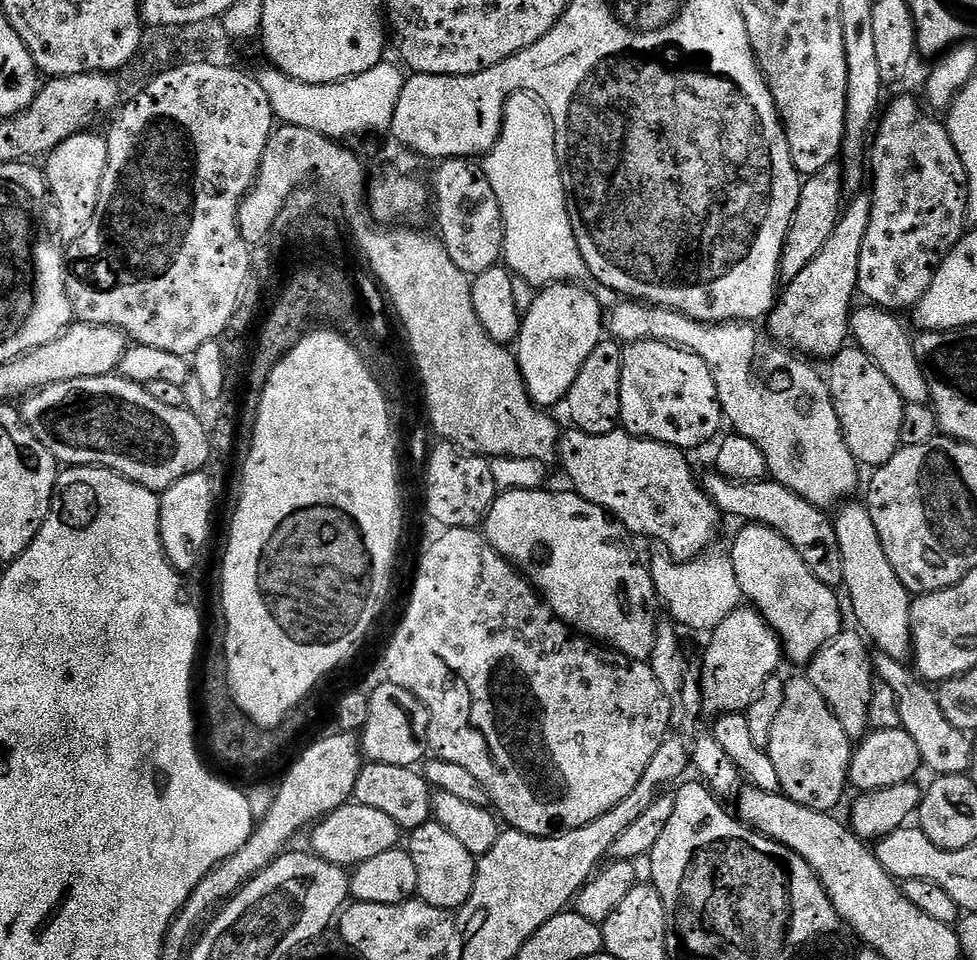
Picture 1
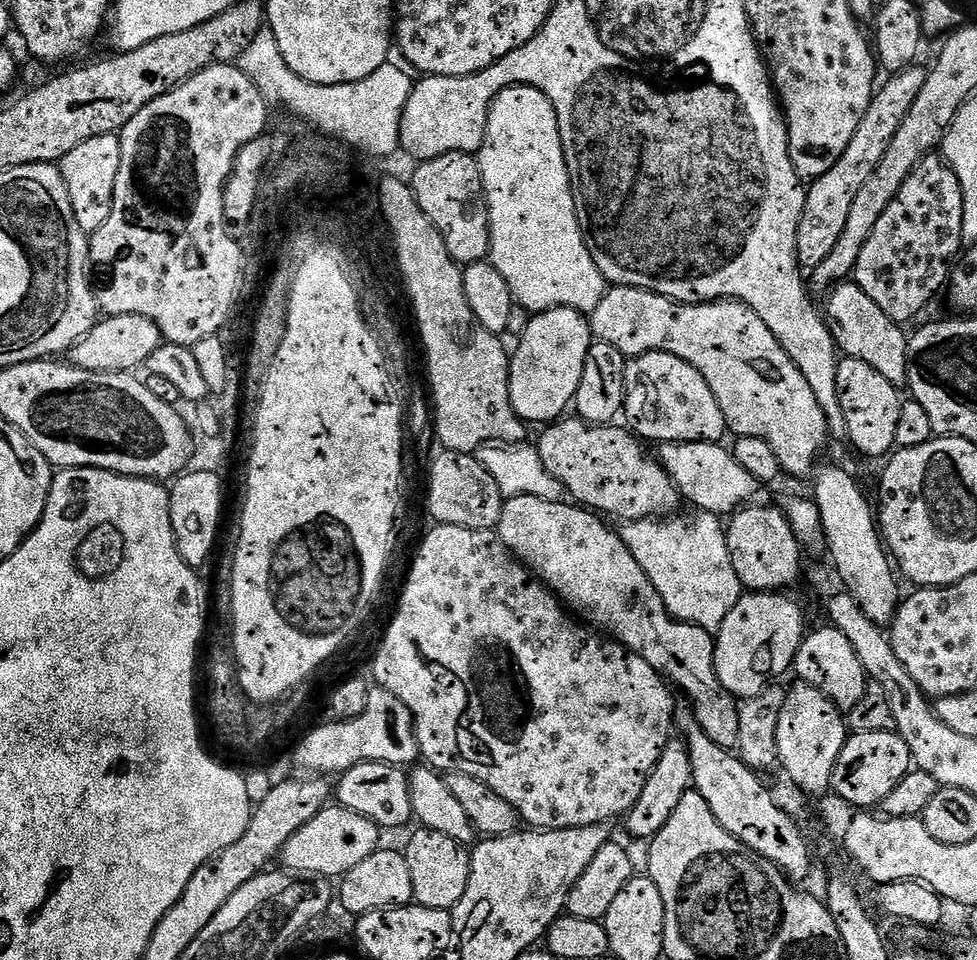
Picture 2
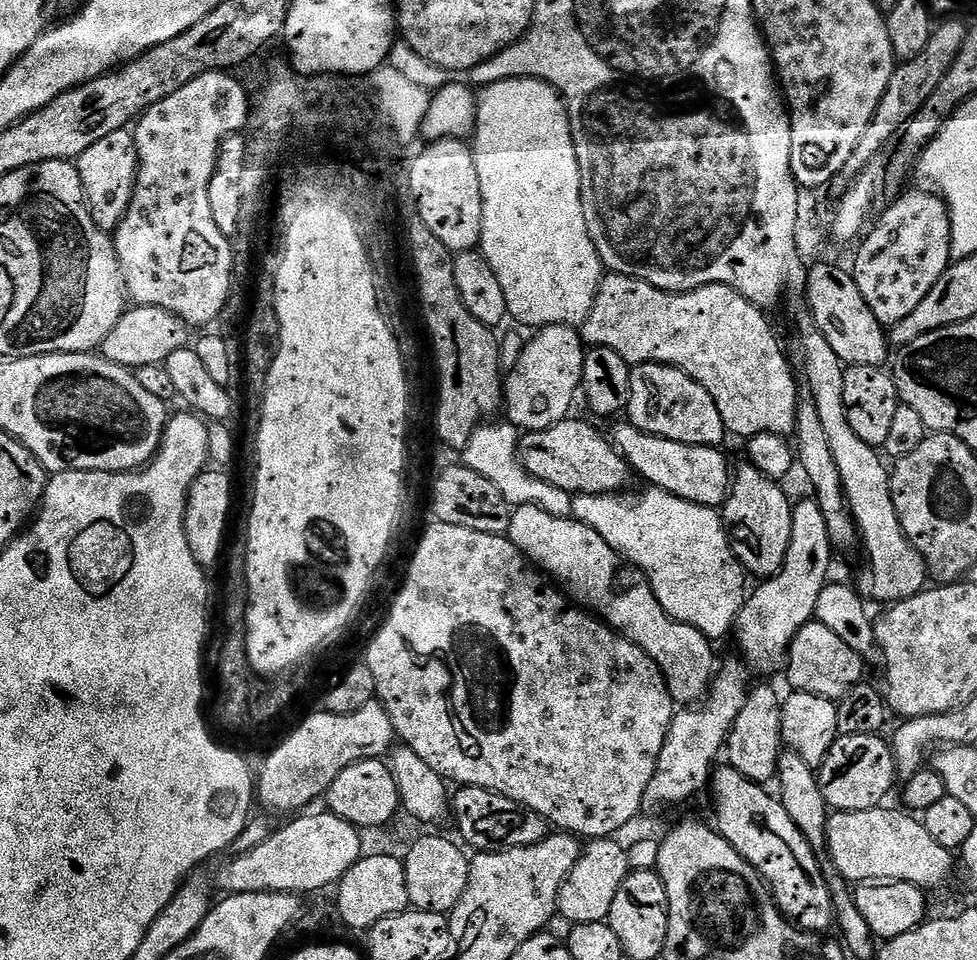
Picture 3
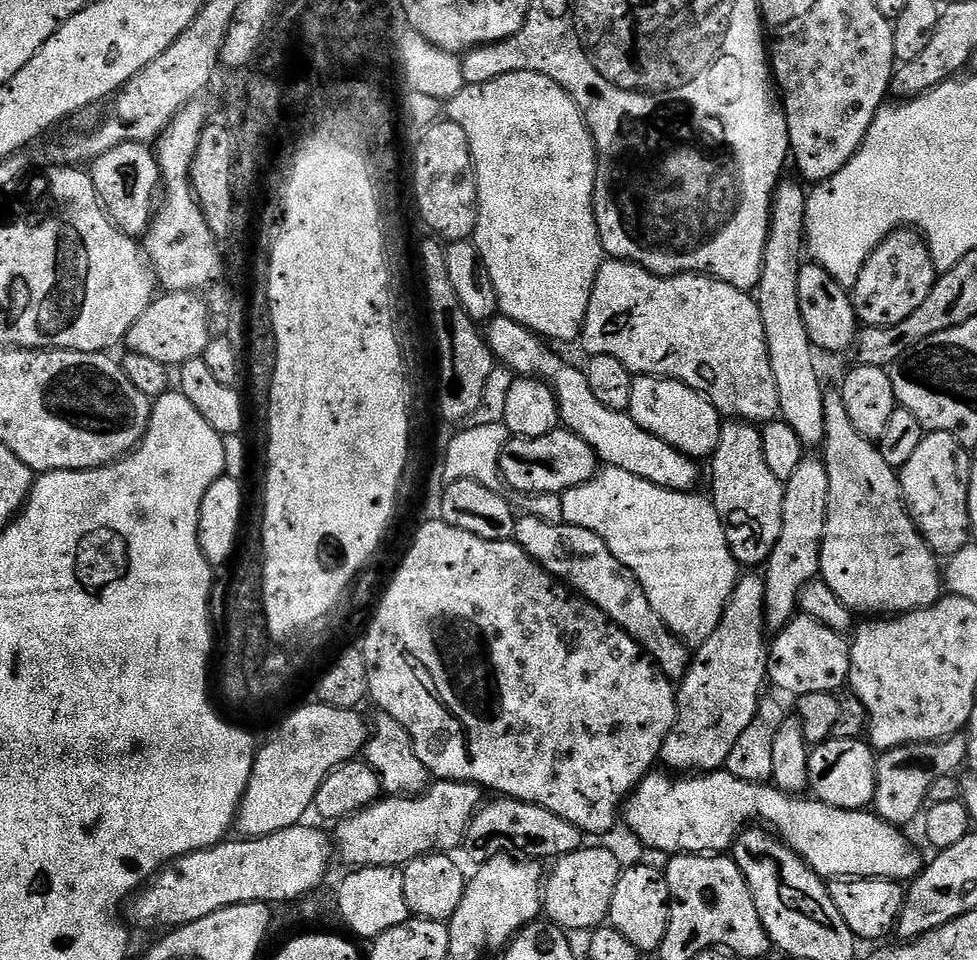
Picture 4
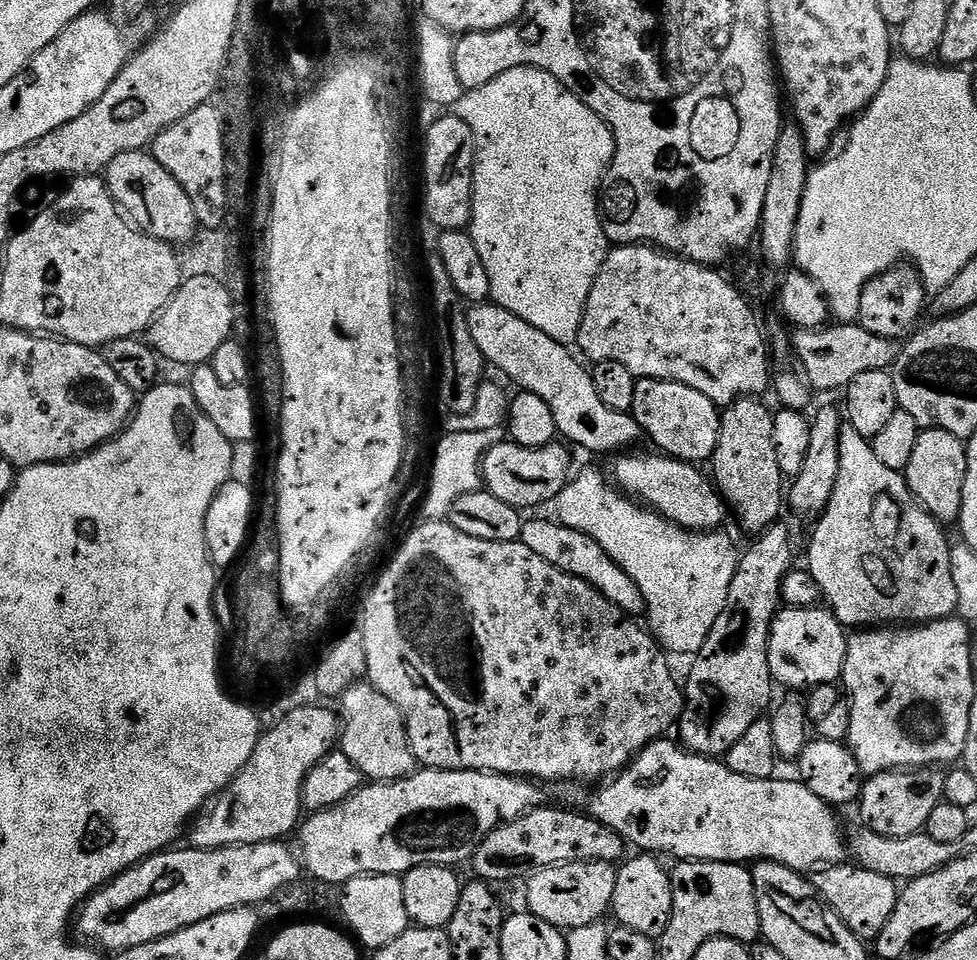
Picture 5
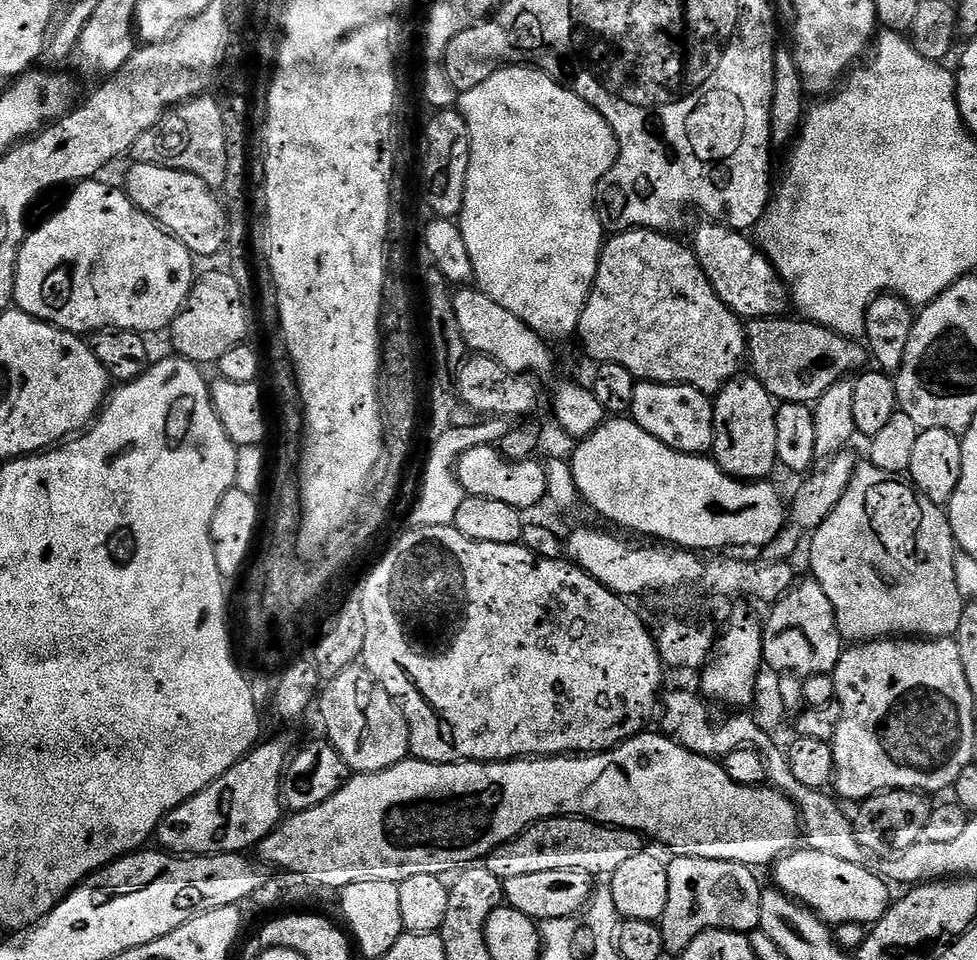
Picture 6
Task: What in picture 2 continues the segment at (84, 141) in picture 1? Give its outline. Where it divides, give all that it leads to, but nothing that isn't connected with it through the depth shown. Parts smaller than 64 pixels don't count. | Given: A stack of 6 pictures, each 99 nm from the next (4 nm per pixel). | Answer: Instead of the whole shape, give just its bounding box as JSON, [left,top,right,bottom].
[58,133,122,234]

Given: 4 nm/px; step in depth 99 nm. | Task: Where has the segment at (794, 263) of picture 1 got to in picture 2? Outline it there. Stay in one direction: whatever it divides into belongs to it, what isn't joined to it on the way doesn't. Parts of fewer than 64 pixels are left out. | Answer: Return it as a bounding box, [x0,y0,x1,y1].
[796,66,928,270]

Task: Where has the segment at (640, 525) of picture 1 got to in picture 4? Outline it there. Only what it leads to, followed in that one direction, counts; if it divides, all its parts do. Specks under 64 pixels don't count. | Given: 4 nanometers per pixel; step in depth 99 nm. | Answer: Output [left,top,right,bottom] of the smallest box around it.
[500,427,598,496]

